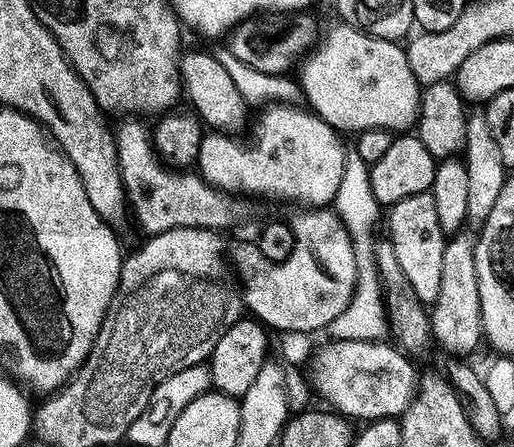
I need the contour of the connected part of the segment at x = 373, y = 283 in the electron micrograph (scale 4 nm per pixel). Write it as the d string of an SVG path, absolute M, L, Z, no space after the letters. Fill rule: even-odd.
M355 152L350 153L345 160L343 168L343 180L339 180L339 192L333 197L332 209L341 218L341 222L347 228L347 232L353 241L355 248L355 260L357 261L357 287L353 293L353 299L350 300L349 306L337 319L328 326L328 333L331 333L334 339L350 338L353 341L378 341L384 339L390 333L389 320L385 313L385 299L381 292L381 278L377 274L377 260L373 254L375 237L373 233L377 230L377 211L379 205L371 192L371 176L369 175L370 165L365 163Z

